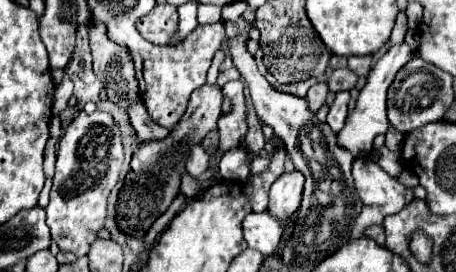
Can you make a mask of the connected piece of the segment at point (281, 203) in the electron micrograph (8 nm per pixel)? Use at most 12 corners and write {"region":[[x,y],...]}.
{"region":[[284,172],[270,188],[268,212],[280,222],[300,206],[304,176]]}

